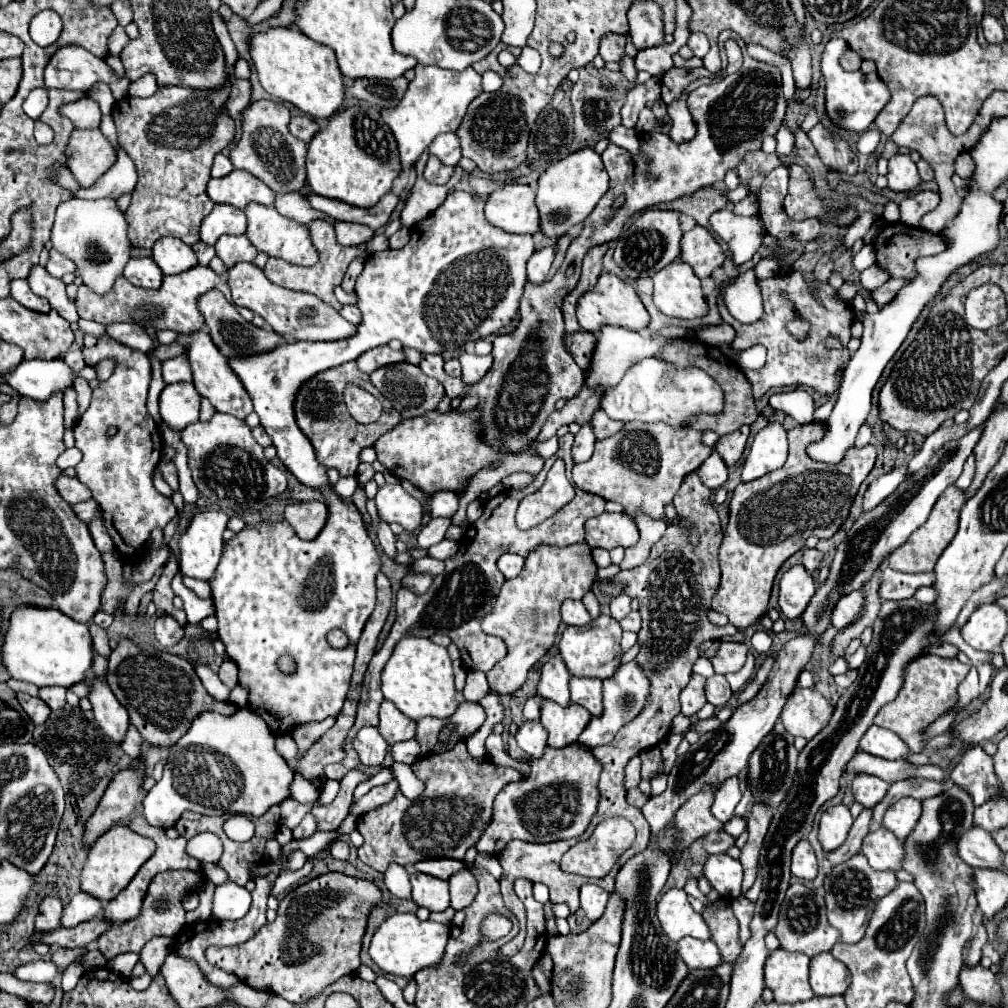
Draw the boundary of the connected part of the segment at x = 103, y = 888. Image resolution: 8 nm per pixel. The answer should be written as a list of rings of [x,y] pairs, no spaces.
[[[122,824],[112,826],[108,832],[104,832],[94,846],[88,852],[88,860],[80,874],[80,888],[82,892],[98,898],[98,900],[114,900],[136,876],[140,866],[154,854],[156,844],[150,838],[142,838],[140,834],[134,834],[132,830],[126,830]]]

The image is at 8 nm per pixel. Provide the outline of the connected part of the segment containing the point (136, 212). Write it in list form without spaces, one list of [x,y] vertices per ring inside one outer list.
[[[212,12],[212,26],[226,58],[228,76],[224,86],[218,90],[158,86],[156,94],[150,98],[124,96],[112,108],[118,144],[138,170],[138,186],[126,210],[128,238],[134,246],[146,250],[152,250],[154,242],[162,236],[180,238],[188,246],[200,240],[202,218],[214,208],[214,202],[206,194],[214,156],[230,146],[236,134],[234,120],[224,112],[224,104],[230,96],[238,52],[228,34],[226,22],[218,12]]]

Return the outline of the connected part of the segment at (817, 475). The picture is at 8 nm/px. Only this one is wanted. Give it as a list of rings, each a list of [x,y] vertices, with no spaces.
[[[804,424],[788,432],[788,460],[782,468],[736,486],[730,498],[730,522],[724,530],[720,546],[722,582],[712,596],[710,608],[728,616],[730,624],[740,630],[754,624],[766,614],[774,576],[780,566],[804,548],[808,536],[832,538],[842,522],[848,518],[850,506],[876,460],[872,444],[864,448],[850,448],[838,466],[810,462],[806,446],[822,438],[824,424]]]

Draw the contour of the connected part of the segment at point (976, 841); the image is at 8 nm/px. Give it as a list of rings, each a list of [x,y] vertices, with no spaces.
[[[978,826],[970,828],[958,840],[958,856],[972,868],[1004,870],[1002,850],[994,842],[994,838],[984,830],[978,830]]]

